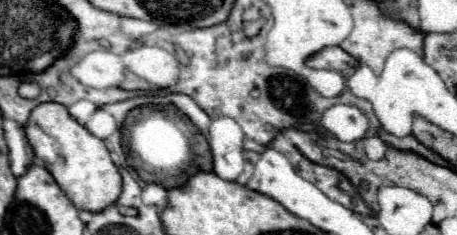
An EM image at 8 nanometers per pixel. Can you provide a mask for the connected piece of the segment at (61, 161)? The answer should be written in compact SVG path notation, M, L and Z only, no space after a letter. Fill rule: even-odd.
M40 104L32 110L26 124L26 136L34 148L36 158L40 158L46 170L54 176L62 192L72 200L78 210L102 212L116 204L122 192L122 176L118 166L112 162L104 140L90 134L82 124L78 124L62 104Z

